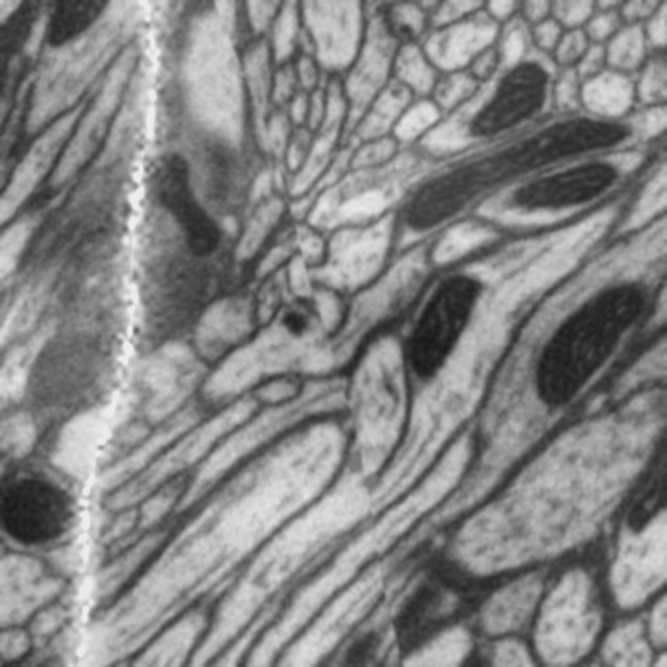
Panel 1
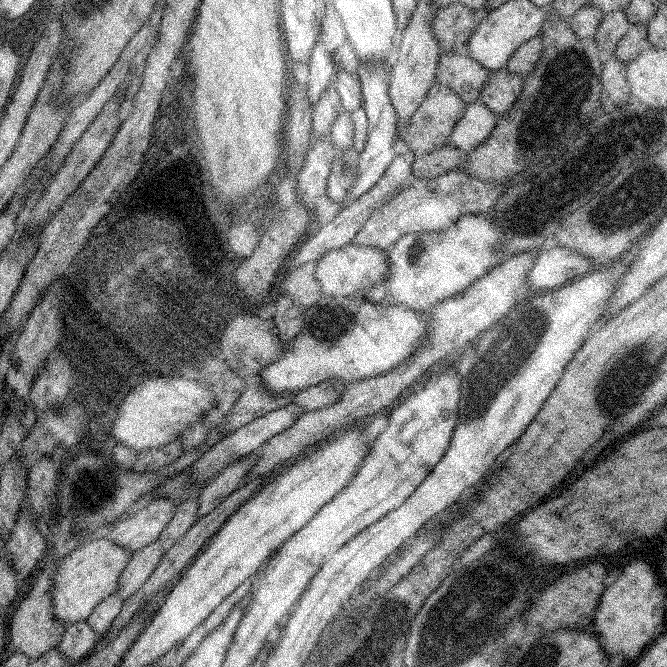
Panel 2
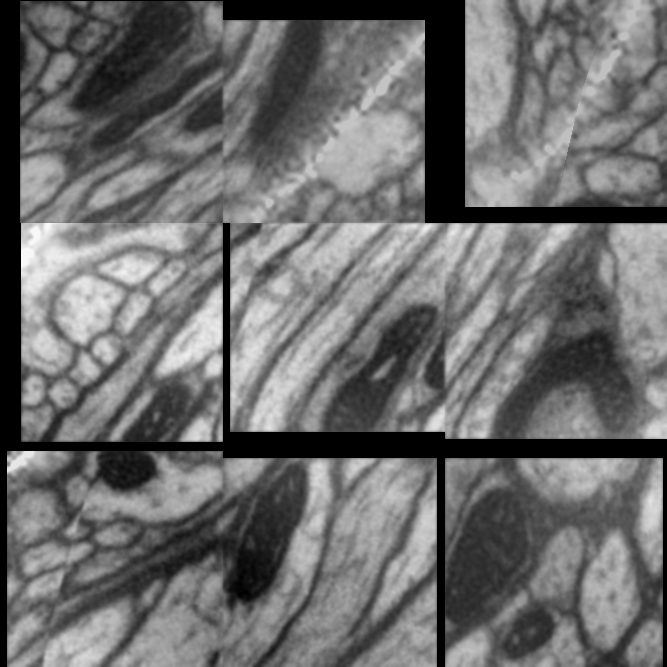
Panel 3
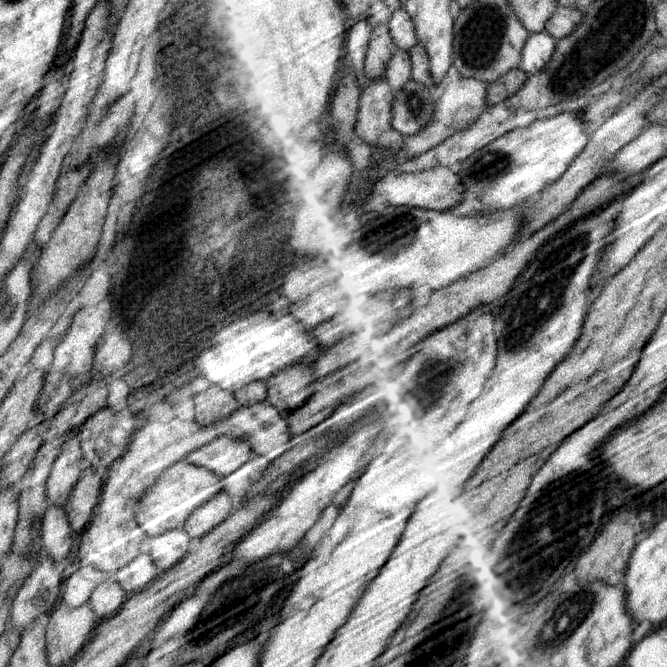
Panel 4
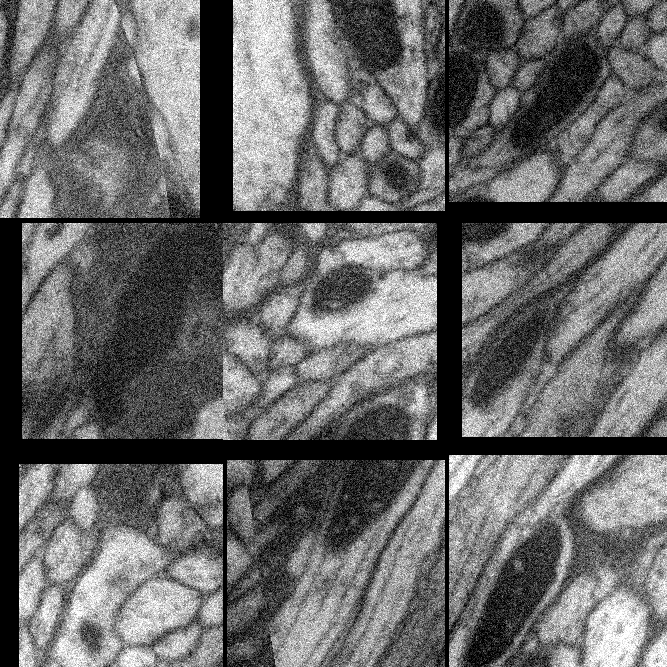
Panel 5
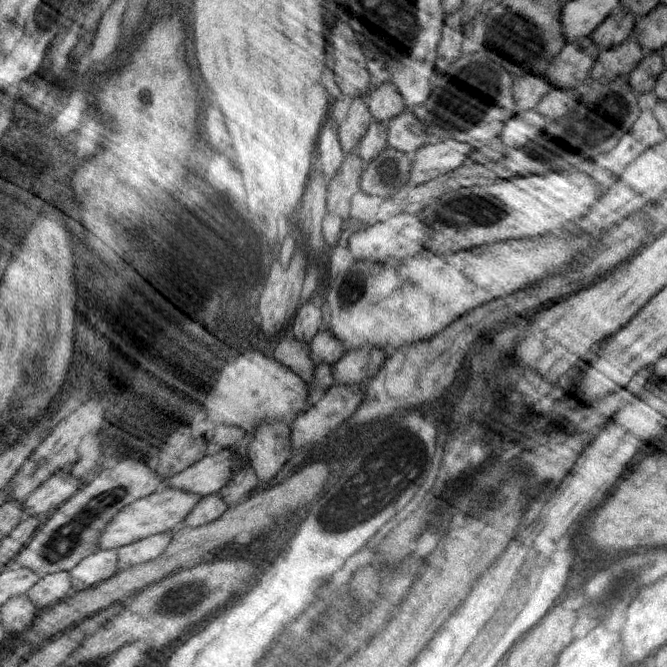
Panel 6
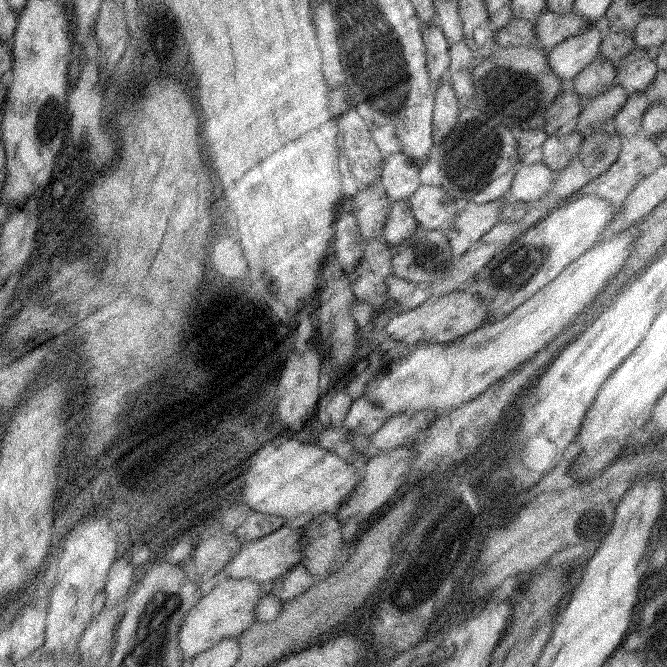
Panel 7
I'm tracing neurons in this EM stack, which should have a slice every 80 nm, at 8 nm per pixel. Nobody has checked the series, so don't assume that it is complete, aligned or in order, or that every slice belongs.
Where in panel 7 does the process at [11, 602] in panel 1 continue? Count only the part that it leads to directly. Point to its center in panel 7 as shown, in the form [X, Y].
[229, 610]

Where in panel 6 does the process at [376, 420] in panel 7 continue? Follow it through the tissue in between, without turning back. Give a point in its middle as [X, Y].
[326, 347]

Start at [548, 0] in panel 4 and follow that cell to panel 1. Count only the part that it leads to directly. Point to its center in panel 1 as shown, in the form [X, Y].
[411, 66]

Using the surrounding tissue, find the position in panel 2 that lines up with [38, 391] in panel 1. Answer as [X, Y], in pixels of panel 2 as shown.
[85, 365]

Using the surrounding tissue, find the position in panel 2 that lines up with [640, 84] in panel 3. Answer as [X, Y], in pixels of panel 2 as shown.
[380, 177]

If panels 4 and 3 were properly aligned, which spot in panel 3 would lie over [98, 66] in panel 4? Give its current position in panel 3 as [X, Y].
[457, 317]

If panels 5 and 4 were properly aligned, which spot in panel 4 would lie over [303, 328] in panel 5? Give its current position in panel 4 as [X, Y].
[363, 271]

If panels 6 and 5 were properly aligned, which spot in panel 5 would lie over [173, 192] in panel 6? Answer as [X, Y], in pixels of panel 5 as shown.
[169, 246]

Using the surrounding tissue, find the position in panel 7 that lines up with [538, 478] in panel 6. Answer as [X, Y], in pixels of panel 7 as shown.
[583, 515]

